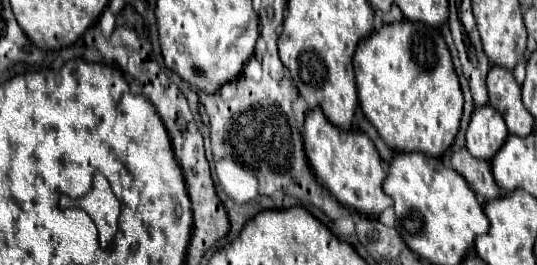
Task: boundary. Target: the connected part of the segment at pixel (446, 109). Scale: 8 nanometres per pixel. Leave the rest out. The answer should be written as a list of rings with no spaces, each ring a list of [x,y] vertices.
[[[406,18],[394,24],[384,24],[380,30],[374,30],[358,44],[354,54],[354,72],[356,72],[360,106],[366,118],[378,130],[380,138],[392,150],[398,152],[418,150],[428,156],[440,156],[450,148],[460,126],[464,100],[462,100],[458,76],[454,72],[450,50],[436,28]]]

